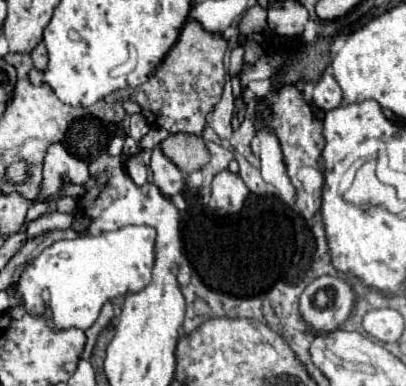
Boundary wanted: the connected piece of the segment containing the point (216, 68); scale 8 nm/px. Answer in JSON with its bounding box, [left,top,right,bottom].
[130,19,226,135]

